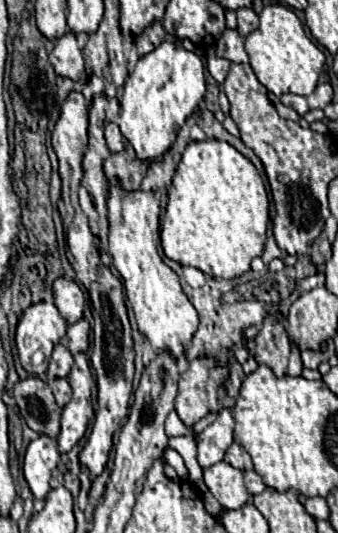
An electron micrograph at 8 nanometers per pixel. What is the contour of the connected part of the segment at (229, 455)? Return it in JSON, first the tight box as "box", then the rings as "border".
{"box":[224,443,252,471],"border":[[[232,443],[232,445],[228,447],[224,461],[230,463],[232,467],[240,469],[240,471],[250,471],[250,469],[252,469],[252,459],[250,459],[250,455],[248,455],[248,453],[242,449],[242,445],[238,445],[238,443]]]}

